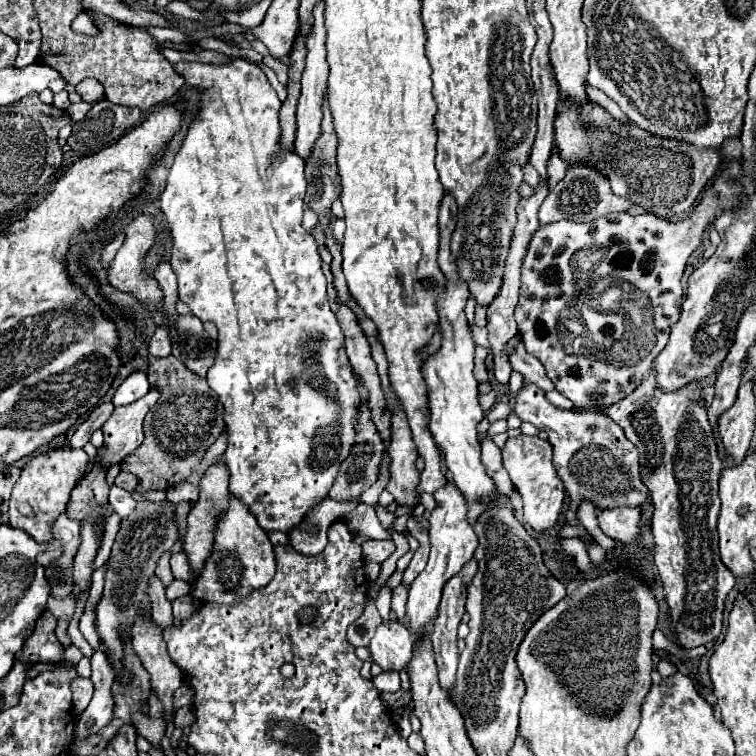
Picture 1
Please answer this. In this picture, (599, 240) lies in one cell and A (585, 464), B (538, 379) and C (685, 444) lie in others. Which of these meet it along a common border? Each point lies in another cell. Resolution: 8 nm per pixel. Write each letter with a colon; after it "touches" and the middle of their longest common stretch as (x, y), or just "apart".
A: touches (586, 409)
B: touches (540, 363)
C: touches (628, 394)

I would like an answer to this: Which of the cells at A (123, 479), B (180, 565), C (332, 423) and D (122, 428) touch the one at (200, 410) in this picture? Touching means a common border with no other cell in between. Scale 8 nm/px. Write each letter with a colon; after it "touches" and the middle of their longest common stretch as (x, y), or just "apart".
A: touches (133, 476)
B: apart
C: touches (218, 399)
D: touches (143, 422)

